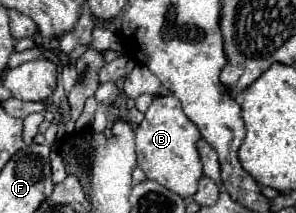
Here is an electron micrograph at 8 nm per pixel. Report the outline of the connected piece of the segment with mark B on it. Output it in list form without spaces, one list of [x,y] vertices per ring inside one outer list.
[[[156,95],[144,115],[144,121],[136,127],[138,167],[148,179],[176,191],[180,197],[192,197],[198,191],[198,181],[202,177],[202,163],[196,147],[198,139],[200,131],[184,115],[180,101],[174,95]]]

